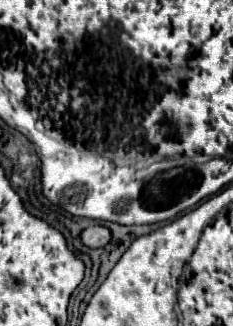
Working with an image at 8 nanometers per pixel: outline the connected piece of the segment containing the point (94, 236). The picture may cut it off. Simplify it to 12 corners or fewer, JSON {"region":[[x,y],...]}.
{"region":[[102,225],[86,227],[80,233],[84,247],[102,249],[110,231]]}

